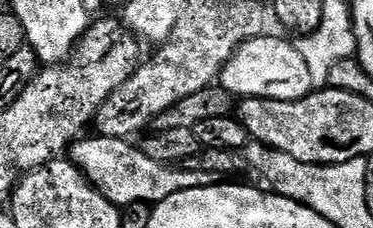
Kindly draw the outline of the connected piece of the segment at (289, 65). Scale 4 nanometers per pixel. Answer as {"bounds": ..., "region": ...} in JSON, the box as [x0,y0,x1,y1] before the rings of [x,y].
{"bounds":[218,36,313,100],"region":[[[260,36],[250,38],[233,52],[219,74],[218,85],[239,98],[268,98],[269,100],[301,100],[313,89],[313,76],[301,57],[298,45],[283,38]]]}

